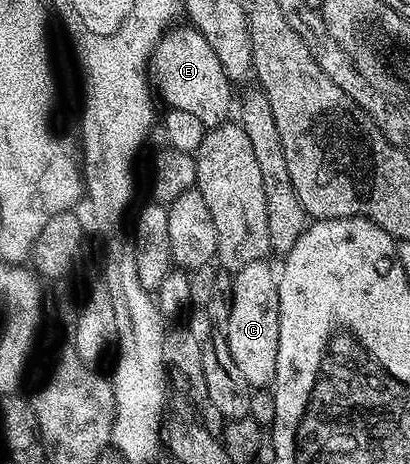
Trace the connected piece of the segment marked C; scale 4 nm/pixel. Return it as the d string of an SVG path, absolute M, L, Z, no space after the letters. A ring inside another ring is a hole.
M254 260L244 264L234 273L235 281L231 284L231 296L226 305L225 335L229 354L233 354L233 362L239 371L239 379L251 390L263 390L274 385L277 370L277 350L279 349L279 290L277 276L267 262Z

